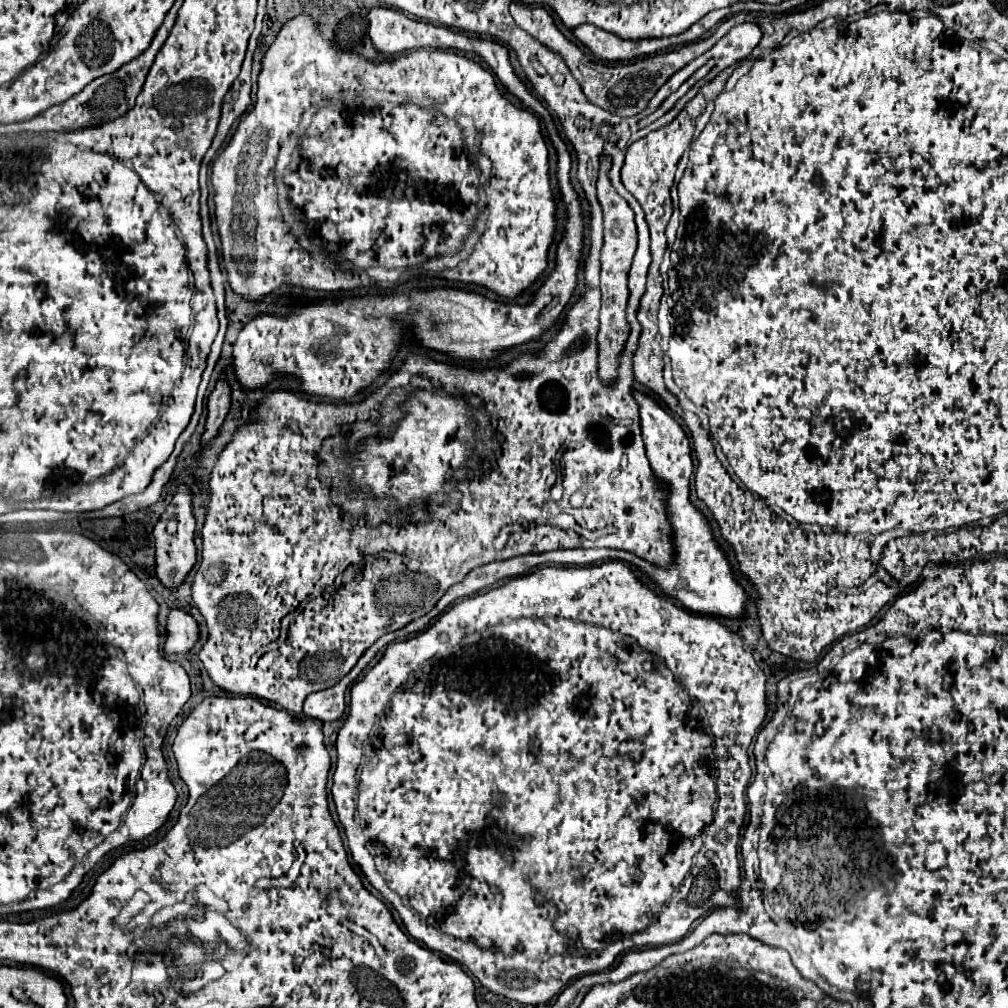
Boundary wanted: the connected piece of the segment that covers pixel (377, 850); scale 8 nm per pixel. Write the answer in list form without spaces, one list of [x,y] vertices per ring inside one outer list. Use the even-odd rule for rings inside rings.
[[[604,561],[604,563],[592,565],[592,567],[538,567],[536,571],[528,573],[528,575],[522,575],[522,577],[516,577],[516,579],[508,581],[506,585],[488,591],[486,595],[488,595],[488,601],[486,601],[484,595],[476,595],[476,597],[464,599],[462,603],[458,603],[458,605],[450,607],[448,611],[444,611],[444,613],[438,617],[438,621],[436,621],[434,625],[430,625],[424,633],[420,633],[420,635],[416,635],[416,637],[410,637],[410,639],[404,639],[404,641],[392,643],[392,645],[386,649],[384,657],[382,657],[382,659],[380,659],[380,661],[378,661],[378,663],[376,663],[376,665],[374,665],[374,667],[372,667],[372,669],[370,669],[370,671],[354,685],[354,687],[352,687],[352,691],[350,691],[350,711],[348,711],[348,717],[346,717],[342,729],[338,731],[338,739],[336,739],[338,761],[336,761],[336,769],[334,769],[334,777],[332,777],[332,799],[334,799],[334,805],[336,805],[336,813],[338,813],[340,823],[342,823],[342,827],[346,827],[344,833],[346,833],[348,849],[350,849],[350,853],[352,853],[354,863],[364,871],[364,875],[366,875],[366,879],[370,881],[370,885],[376,887],[376,889],[382,893],[382,897],[384,897],[386,901],[392,903],[392,907],[398,911],[398,915],[400,915],[400,919],[402,919],[406,931],[408,931],[416,941],[422,941],[428,949],[438,951],[438,953],[444,953],[444,955],[448,955],[454,963],[468,967],[470,973],[472,973],[472,975],[474,975],[488,991],[498,993],[498,995],[504,995],[504,997],[514,999],[514,1001],[520,1001],[520,1003],[532,1003],[532,1005],[536,1005],[536,1003],[550,1001],[554,995],[558,995],[558,993],[560,993],[568,983],[572,983],[574,979],[578,979],[578,977],[582,977],[582,975],[590,975],[590,973],[600,973],[600,971],[612,967],[614,959],[616,959],[622,951],[640,949],[640,947],[652,947],[652,945],[668,945],[668,943],[676,943],[676,941],[680,941],[680,939],[690,931],[692,923],[694,923],[698,917],[702,917],[704,911],[710,911],[712,908],[736,907],[732,905],[736,902],[736,898],[732,898],[731,893],[738,891],[738,887],[740,887],[741,884],[738,841],[740,841],[740,827],[742,827],[744,817],[746,817],[746,785],[748,785],[750,775],[752,775],[750,765],[748,765],[748,747],[750,747],[750,743],[752,743],[752,739],[754,739],[754,735],[756,735],[756,729],[762,725],[762,721],[764,721],[764,717],[766,717],[766,713],[768,713],[766,677],[764,677],[762,669],[756,665],[752,653],[744,649],[742,639],[740,639],[734,631],[730,631],[726,625],[722,625],[722,623],[720,623],[718,619],[714,619],[714,617],[698,615],[698,613],[694,613],[694,611],[688,611],[688,609],[684,609],[684,607],[678,607],[670,597],[658,595],[658,593],[652,591],[648,585],[644,585],[644,583],[634,575],[634,571],[632,571],[626,563],[622,563],[622,561]],[[362,745],[364,745],[364,761],[362,761],[362,767],[360,767],[360,779],[356,779],[356,769],[358,769],[362,760]],[[376,751],[380,751],[380,757],[372,757]],[[714,765],[717,765],[716,785],[714,785]],[[712,807],[714,807],[714,819],[712,819],[712,823],[710,823]],[[370,853],[374,853],[374,865],[376,865],[378,873],[382,873],[382,877],[368,877],[368,855],[370,855]],[[696,853],[698,853],[696,865],[694,865],[692,873],[686,877],[686,873],[690,871],[690,865],[692,865],[692,857],[694,857]],[[614,937],[624,937],[624,941],[618,941],[618,943],[610,945],[610,941],[612,941]],[[572,949],[584,949],[584,951],[602,951],[602,949],[604,949],[604,951],[602,951],[602,953],[572,953],[570,952]]]

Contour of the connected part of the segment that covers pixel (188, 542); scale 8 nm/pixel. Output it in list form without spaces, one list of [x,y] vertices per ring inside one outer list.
[[[178,487],[172,503],[166,513],[154,527],[154,543],[156,543],[156,577],[162,581],[166,589],[180,587],[192,567],[196,565],[196,545],[194,545],[194,517],[192,517],[192,495],[188,487]]]

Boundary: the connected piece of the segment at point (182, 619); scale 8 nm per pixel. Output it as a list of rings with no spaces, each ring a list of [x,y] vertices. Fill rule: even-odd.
[[[172,609],[168,615],[168,637],[164,643],[166,655],[186,655],[200,639],[196,621],[180,609]]]

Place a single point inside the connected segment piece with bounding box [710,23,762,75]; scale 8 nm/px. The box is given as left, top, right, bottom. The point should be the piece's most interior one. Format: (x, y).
(738, 42)

